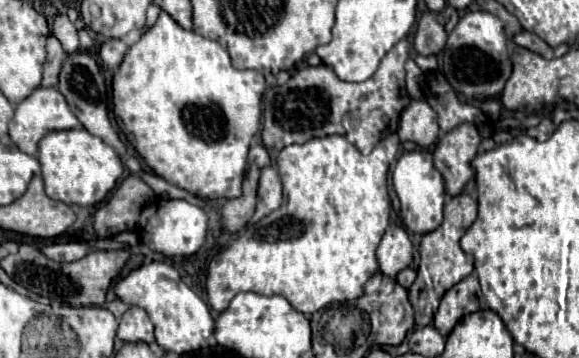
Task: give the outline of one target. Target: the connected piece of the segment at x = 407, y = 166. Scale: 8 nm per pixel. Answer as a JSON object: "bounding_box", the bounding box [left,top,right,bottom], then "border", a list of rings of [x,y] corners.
{"bounding_box":[393,151,445,233],"border":[[[407,151],[399,157],[393,169],[393,187],[397,187],[397,197],[401,199],[401,217],[411,233],[429,233],[437,229],[443,221],[445,203],[445,179],[433,165],[431,151]]]}

